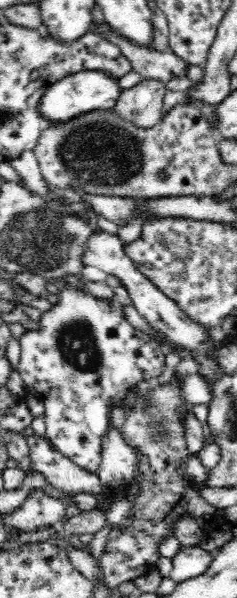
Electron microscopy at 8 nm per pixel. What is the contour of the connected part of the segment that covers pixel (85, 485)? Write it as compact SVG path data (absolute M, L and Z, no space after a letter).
M37 434L26 439L32 468L42 473L58 490L76 494L91 493L95 496L102 492L103 485L97 474L90 473L70 461L53 447L50 440Z

